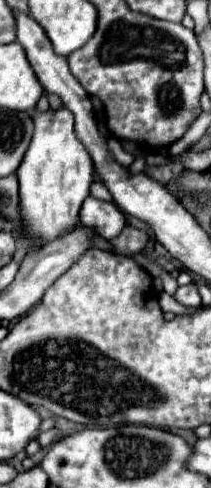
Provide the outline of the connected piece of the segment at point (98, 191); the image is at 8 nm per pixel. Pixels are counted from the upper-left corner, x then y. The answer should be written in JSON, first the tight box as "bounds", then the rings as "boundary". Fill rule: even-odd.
{"bounds":[90,182,112,201],"boundary":[[[93,182],[90,186],[90,195],[103,201],[112,201],[112,196],[105,185],[101,182]]]}

